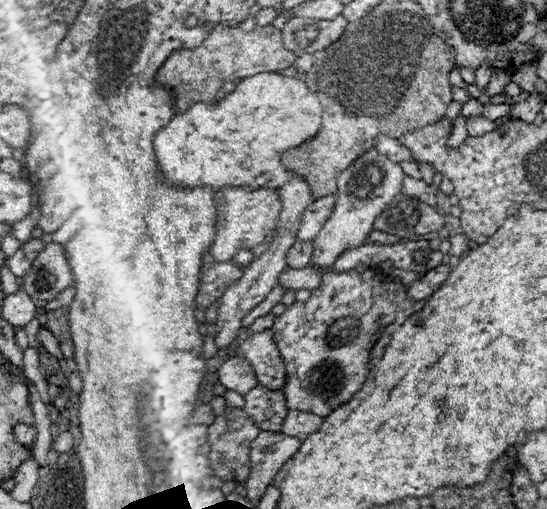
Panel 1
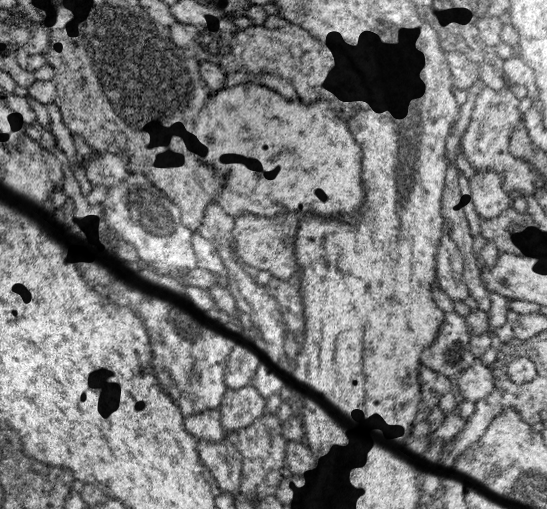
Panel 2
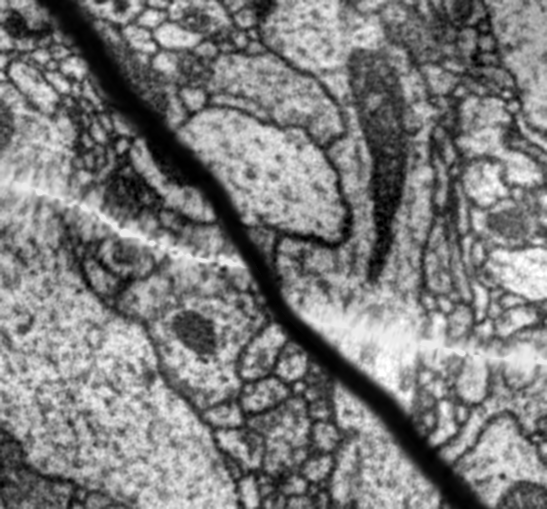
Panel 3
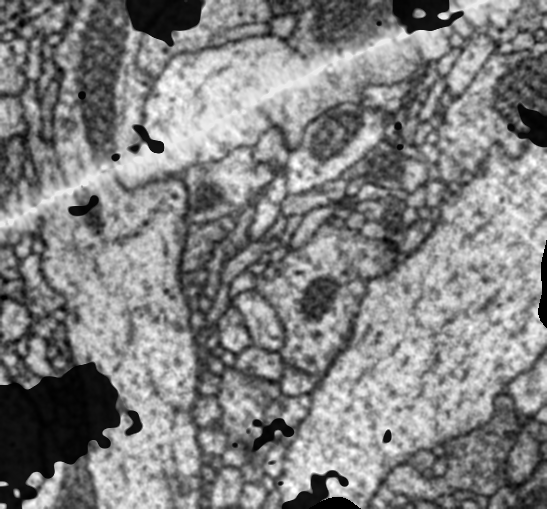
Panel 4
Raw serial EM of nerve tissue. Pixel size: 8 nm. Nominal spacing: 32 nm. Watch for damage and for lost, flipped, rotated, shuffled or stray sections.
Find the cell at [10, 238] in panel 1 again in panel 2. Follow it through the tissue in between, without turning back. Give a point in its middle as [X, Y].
[498, 316]

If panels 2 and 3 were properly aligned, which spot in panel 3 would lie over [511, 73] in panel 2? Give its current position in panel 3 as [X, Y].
[493, 79]

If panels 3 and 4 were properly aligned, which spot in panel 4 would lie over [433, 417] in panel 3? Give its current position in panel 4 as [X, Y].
[47, 351]

